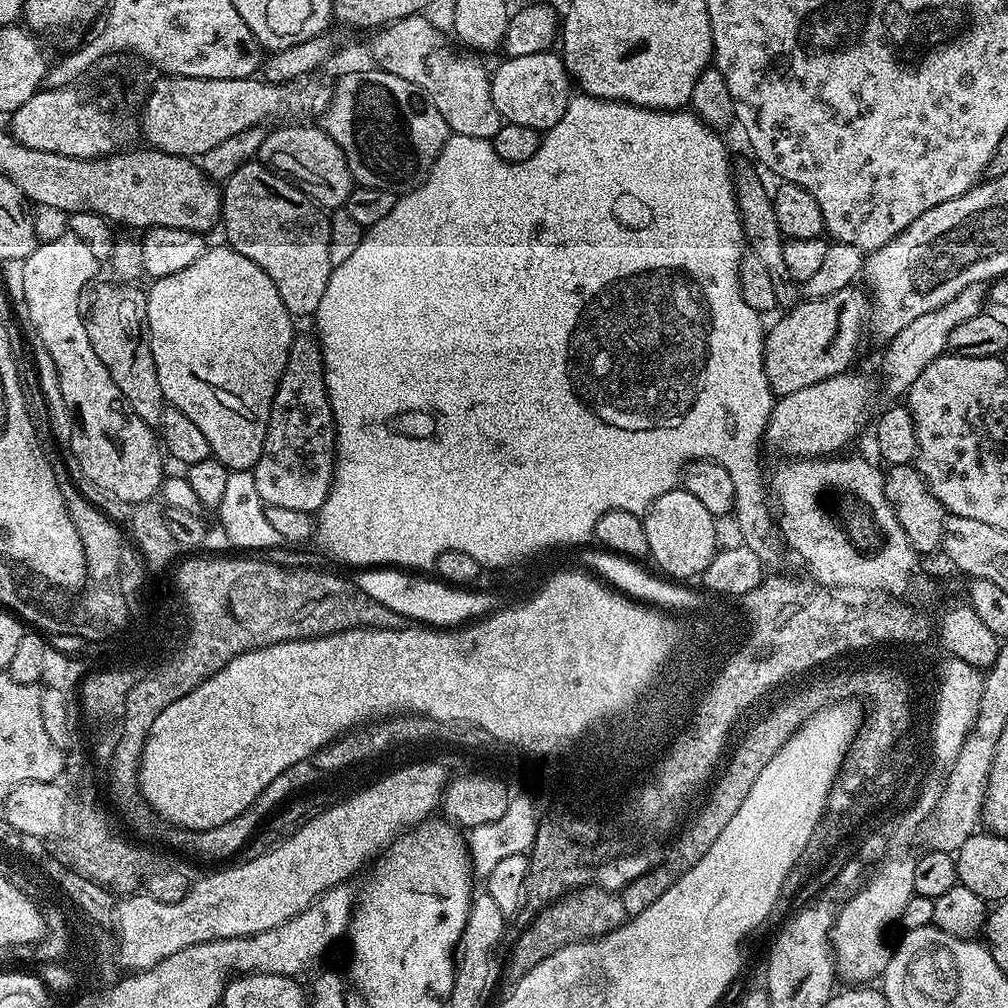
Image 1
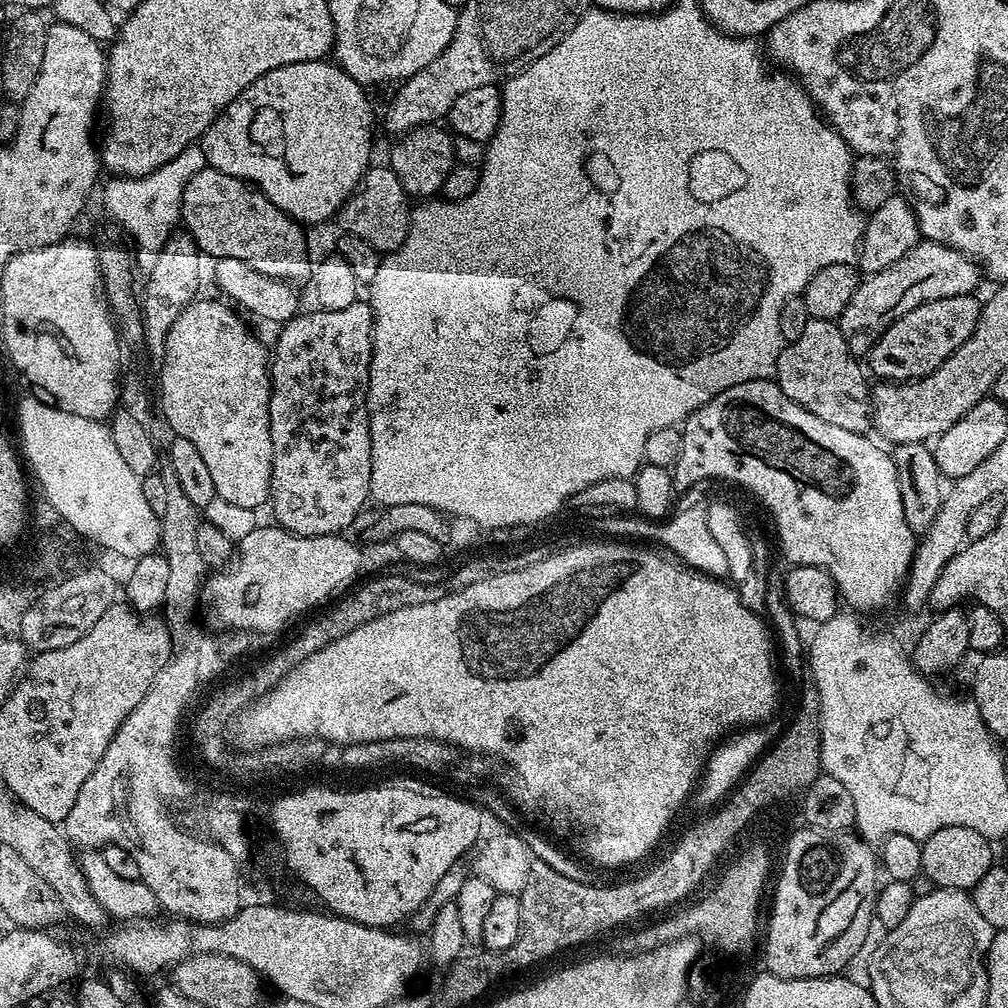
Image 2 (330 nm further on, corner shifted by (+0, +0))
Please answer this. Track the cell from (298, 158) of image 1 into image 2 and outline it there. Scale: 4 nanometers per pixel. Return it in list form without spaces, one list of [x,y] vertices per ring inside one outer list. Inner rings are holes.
[[[369,167],[360,187],[340,207],[338,221],[340,220],[341,229],[339,231],[362,238],[362,242],[370,242],[370,246],[374,246],[377,252],[387,254],[398,250],[402,242],[406,242],[408,227],[412,221],[410,197],[391,167],[376,167]]]

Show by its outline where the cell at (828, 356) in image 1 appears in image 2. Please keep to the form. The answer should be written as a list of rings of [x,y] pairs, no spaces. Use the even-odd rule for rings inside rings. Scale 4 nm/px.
[[[921,239],[914,250],[894,262],[894,266],[861,279],[858,290],[854,290],[854,298],[846,302],[846,310],[842,310],[838,323],[850,350],[867,354],[882,333],[898,318],[902,318],[902,314],[910,314],[914,306],[922,306],[938,298],[973,295],[980,280],[982,272],[975,260],[944,244]]]

